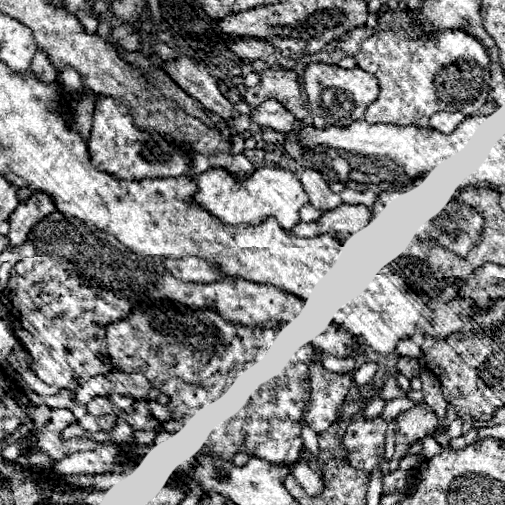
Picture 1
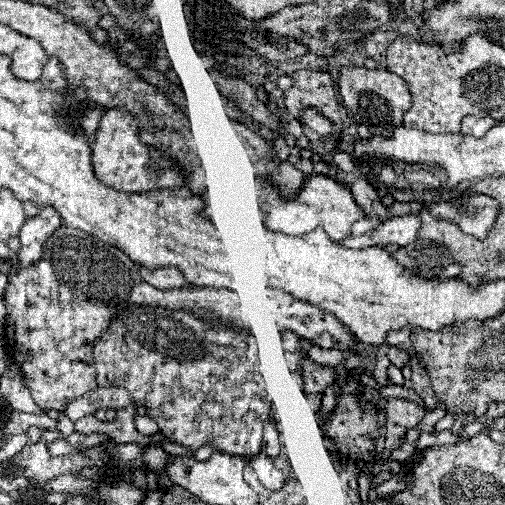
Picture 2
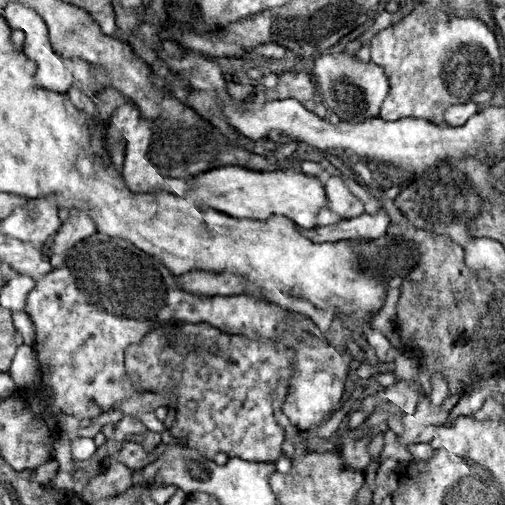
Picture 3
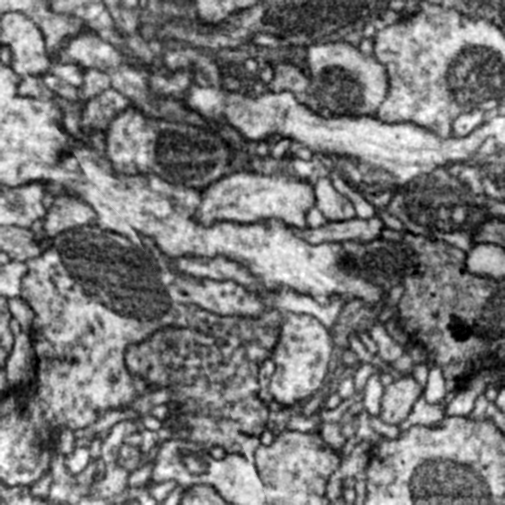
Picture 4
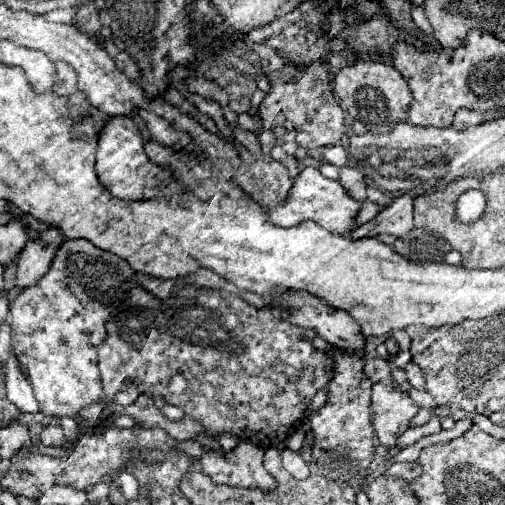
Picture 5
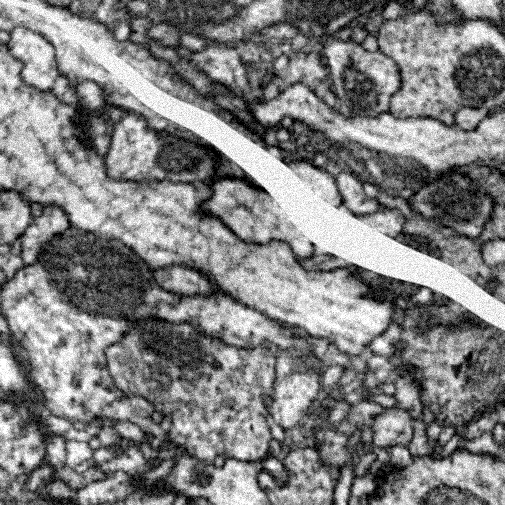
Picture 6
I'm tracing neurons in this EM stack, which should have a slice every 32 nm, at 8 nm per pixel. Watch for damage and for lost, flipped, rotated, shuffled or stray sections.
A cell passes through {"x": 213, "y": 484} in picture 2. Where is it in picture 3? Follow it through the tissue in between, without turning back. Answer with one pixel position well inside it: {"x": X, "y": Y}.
{"x": 242, "y": 486}

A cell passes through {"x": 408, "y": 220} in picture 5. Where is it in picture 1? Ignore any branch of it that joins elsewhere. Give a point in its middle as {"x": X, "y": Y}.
{"x": 350, "y": 220}

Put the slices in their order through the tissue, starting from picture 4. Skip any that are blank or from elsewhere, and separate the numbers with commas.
4, 3, 6, 1, 2, 5

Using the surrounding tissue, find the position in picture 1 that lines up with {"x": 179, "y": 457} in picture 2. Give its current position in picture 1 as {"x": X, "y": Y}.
{"x": 214, "y": 463}

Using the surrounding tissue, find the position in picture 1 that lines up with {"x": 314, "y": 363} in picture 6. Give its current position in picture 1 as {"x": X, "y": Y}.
{"x": 347, "y": 359}

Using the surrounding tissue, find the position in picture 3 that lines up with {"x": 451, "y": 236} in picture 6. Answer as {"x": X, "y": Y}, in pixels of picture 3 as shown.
{"x": 434, "y": 234}

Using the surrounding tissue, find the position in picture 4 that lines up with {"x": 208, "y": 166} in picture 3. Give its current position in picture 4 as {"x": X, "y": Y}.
{"x": 219, "y": 174}

